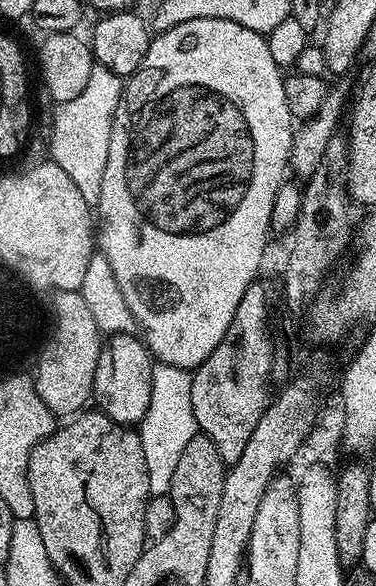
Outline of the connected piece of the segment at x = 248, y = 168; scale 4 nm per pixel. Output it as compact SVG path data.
M196 16L193 22L181 22L181 26L173 26L167 32L158 33L152 39L141 66L133 75L126 77L121 102L113 114L113 126L109 134L109 162L105 162L105 178L101 178L101 198L97 205L97 244L101 249L102 256L109 262L109 266L113 266L113 278L117 278L117 286L121 290L121 294L125 294L125 302L133 314L138 331L140 333L143 331L141 336L147 345L147 351L151 353L158 363L172 364L178 368L188 370L198 368L201 362L205 362L205 358L209 358L209 354L213 354L217 342L221 342L221 338L225 338L225 330L229 330L229 322L233 322L233 314L237 314L237 306L241 306L241 298L245 298L245 290L249 290L249 286L256 283L258 276L255 275L258 274L259 267L263 264L263 255L267 252L267 236L269 237L271 226L273 198L277 198L277 190L280 184L284 183L286 176L283 175L288 175L289 161L291 159L291 142L293 139L293 124L291 128L291 123L293 123L293 117L285 94L284 79L284 73L281 71L279 64L273 62L273 54L269 54L269 46L264 33L249 30L237 22L229 22L221 18L201 18L200 16Z

